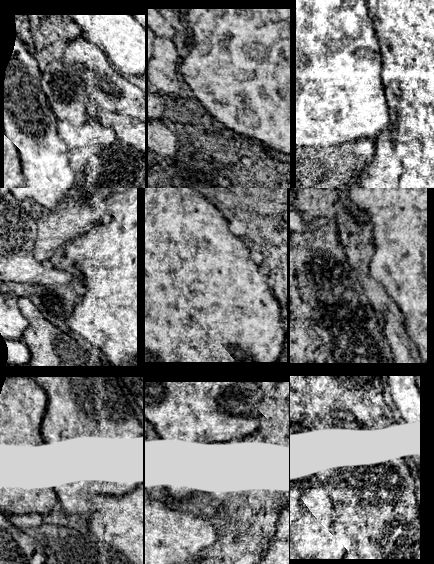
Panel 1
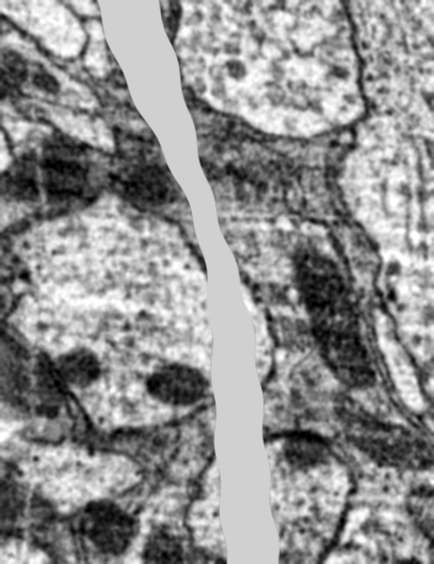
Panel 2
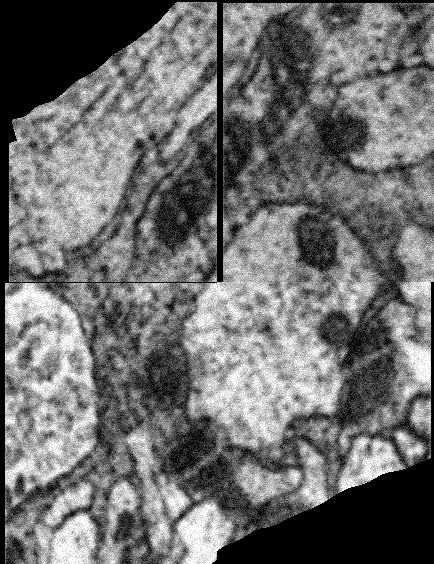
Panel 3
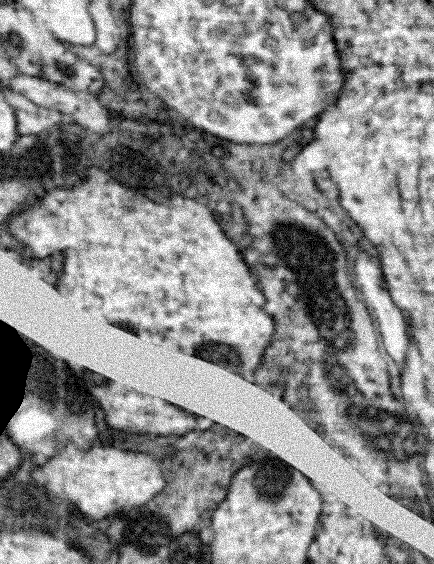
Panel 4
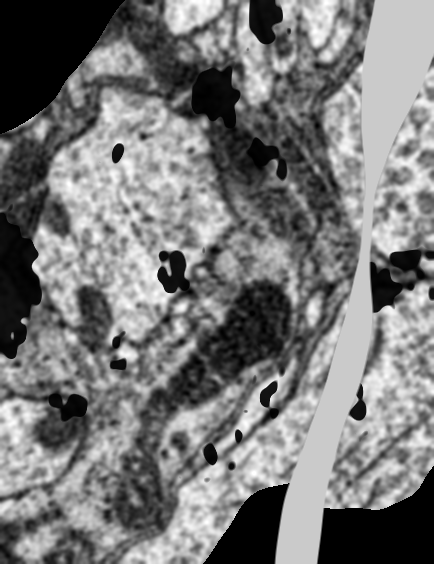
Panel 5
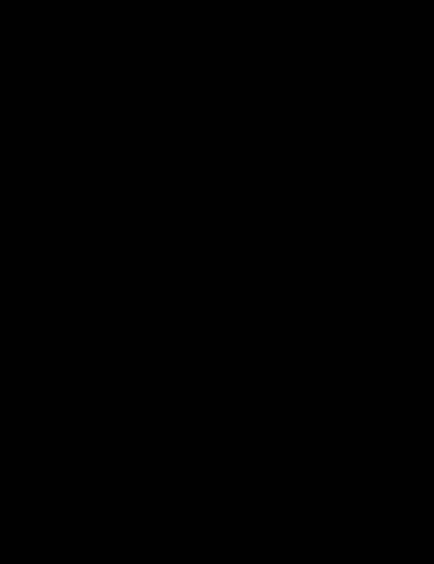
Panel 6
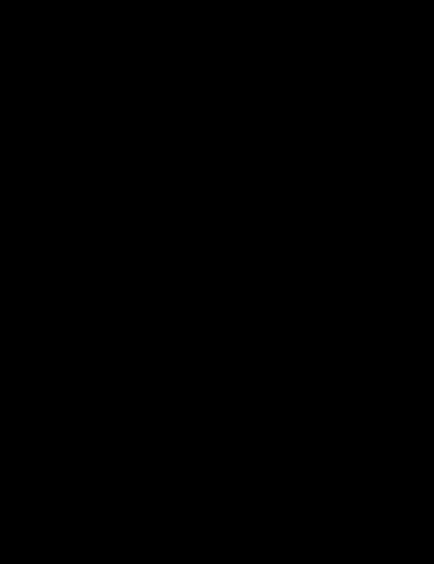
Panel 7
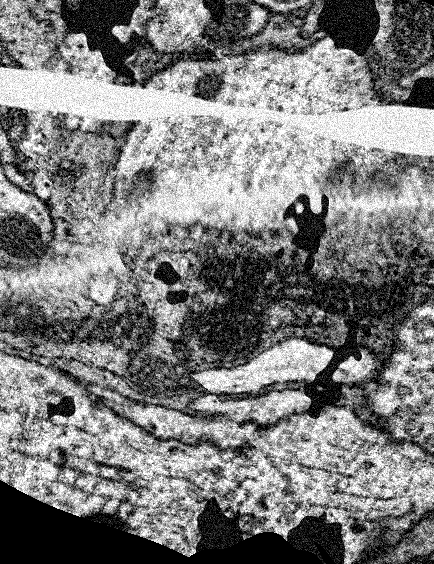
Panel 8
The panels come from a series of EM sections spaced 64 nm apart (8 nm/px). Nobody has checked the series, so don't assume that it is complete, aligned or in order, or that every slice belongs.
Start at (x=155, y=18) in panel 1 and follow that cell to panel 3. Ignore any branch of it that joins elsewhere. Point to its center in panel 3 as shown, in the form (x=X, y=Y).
(x=42, y=534)

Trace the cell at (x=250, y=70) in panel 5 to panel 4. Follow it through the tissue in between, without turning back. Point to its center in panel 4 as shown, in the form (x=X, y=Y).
(x=86, y=110)

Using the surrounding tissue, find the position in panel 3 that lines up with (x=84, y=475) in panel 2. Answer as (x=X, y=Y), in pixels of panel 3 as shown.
(x=433, y=270)

